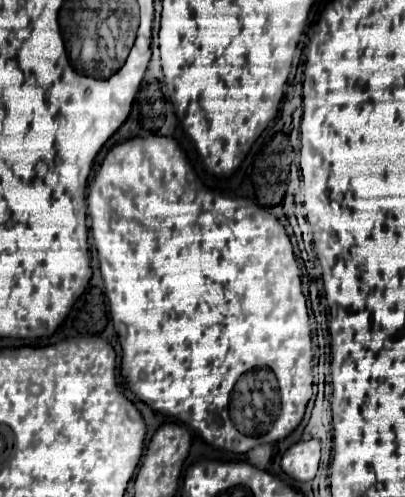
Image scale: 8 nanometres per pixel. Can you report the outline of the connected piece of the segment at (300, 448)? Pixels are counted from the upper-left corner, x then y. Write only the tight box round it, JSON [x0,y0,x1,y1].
[281,439,321,481]

